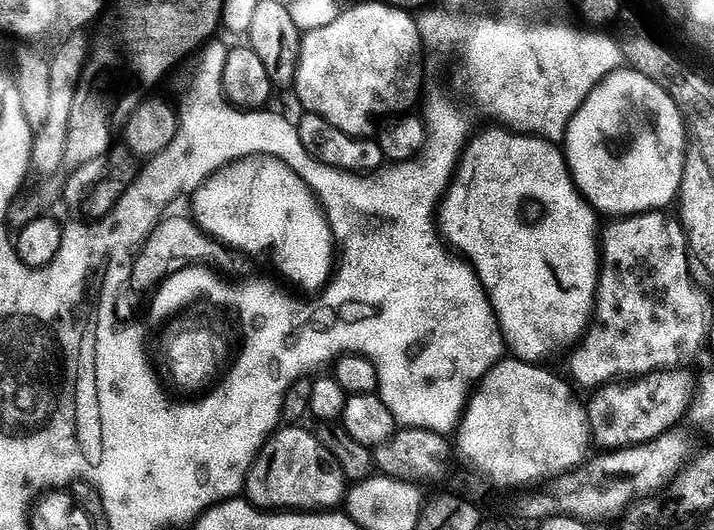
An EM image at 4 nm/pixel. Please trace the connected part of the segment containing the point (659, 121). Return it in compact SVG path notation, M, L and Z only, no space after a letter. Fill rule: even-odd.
M621 66L611 72L603 82L586 98L586 102L576 112L576 116L570 122L568 135L562 141L562 151L567 159L568 168L572 171L572 178L575 187L579 189L580 195L592 205L597 213L605 212L608 216L615 218L637 217L643 213L655 213L657 210L664 210L667 204L675 205L680 195L680 187L683 186L684 164L690 156L687 151L690 145L690 132L686 127L686 116L679 105L676 104L671 93L651 81L644 74L640 74L632 67Z

